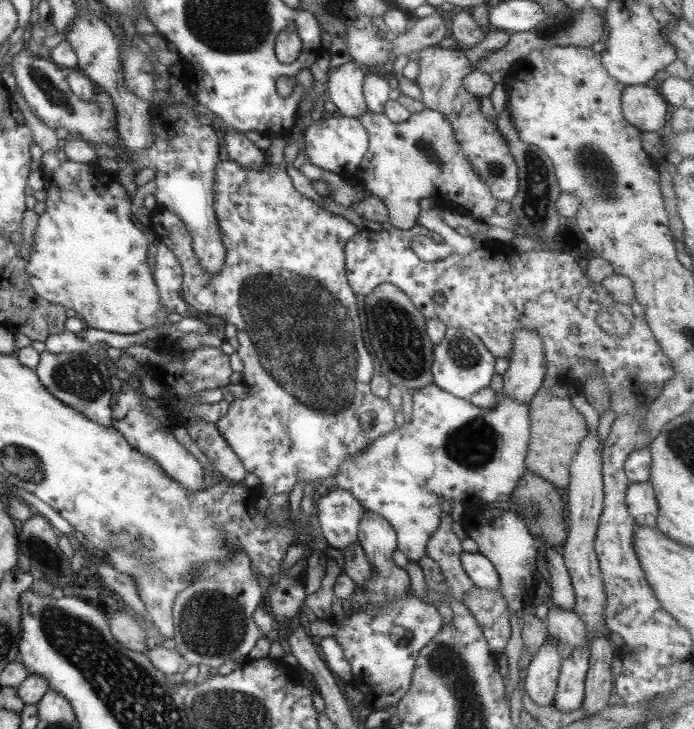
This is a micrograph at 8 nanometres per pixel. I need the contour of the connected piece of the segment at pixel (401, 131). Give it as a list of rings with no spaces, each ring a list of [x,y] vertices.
[[[366,108],[366,112],[362,112],[357,118],[368,131],[370,138],[370,147],[360,163],[357,175],[369,194],[378,196],[388,207],[389,222],[394,229],[410,230],[416,225],[421,211],[419,202],[425,198],[433,198],[438,210],[442,212],[457,211],[474,218],[475,221],[496,214],[498,200],[492,196],[488,184],[480,180],[478,172],[474,172],[454,136],[450,121],[441,112],[425,108],[419,113],[411,113],[406,122],[396,124],[384,113],[378,114]]]

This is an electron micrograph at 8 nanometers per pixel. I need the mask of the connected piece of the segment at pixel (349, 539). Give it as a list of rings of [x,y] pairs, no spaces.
[[[342,488],[316,498],[320,508],[322,534],[329,547],[344,550],[358,542],[358,527],[366,508],[350,492]]]

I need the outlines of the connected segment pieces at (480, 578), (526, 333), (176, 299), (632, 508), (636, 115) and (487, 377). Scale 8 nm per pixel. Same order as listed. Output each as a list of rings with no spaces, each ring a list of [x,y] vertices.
[[[462,552],[460,560],[475,586],[500,591],[500,577],[494,565],[480,553]]]
[[[524,327],[514,331],[514,349],[503,375],[503,394],[528,405],[542,387],[546,370],[544,347],[538,331]]]
[[[156,242],[158,255],[156,271],[154,271],[154,282],[158,286],[160,302],[162,306],[174,314],[188,317],[188,303],[181,296],[180,288],[183,282],[182,267],[176,259],[176,255],[165,244]]]
[[[648,481],[628,485],[625,501],[628,512],[634,517],[636,526],[656,527],[659,515],[657,496]]]
[[[647,84],[625,86],[621,106],[626,120],[641,132],[665,132],[669,103],[656,88]]]
[[[447,328],[444,339],[433,347],[433,383],[460,400],[468,401],[478,390],[490,387],[494,376],[495,356],[486,348],[482,340],[472,331],[462,328]]]

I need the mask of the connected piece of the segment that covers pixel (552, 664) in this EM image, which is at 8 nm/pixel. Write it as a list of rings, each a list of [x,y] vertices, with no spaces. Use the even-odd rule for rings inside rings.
[[[546,641],[536,651],[536,655],[524,670],[522,686],[540,707],[554,703],[555,694],[558,691],[560,662],[562,662],[562,657],[560,657],[558,645]]]

